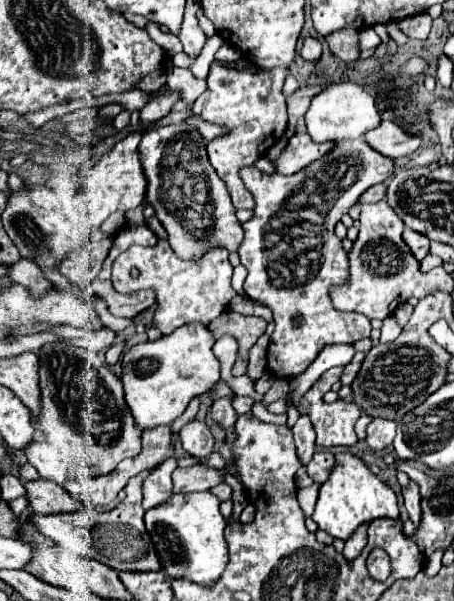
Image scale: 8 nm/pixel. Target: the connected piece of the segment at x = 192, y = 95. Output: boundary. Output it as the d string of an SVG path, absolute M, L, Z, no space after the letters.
M173 66L167 72L167 86L179 90L181 92L181 100L187 104L187 110L191 110L193 100L205 90L205 80L197 80L189 70Z

